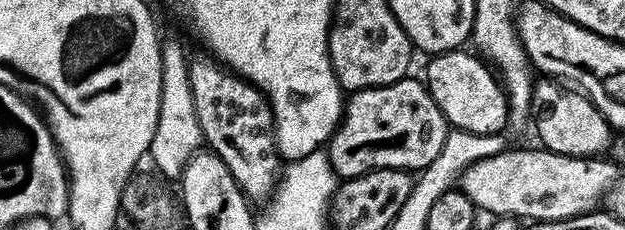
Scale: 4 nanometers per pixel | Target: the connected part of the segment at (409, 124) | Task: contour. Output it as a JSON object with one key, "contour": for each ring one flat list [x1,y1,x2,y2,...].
{"contour":[[406,77,386,87,368,87,348,96,340,126,327,144,330,165,342,180,388,167,417,173,439,156,450,125,439,105,435,105,429,88,420,78,413,78]]}

